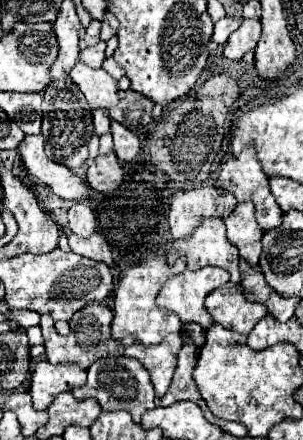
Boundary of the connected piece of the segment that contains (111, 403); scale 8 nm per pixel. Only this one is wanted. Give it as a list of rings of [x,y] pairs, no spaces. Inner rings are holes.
[[[117,356],[117,358],[101,358],[97,360],[97,364],[93,364],[87,370],[89,378],[87,384],[73,390],[73,396],[77,400],[87,400],[93,398],[99,402],[99,406],[107,412],[117,412],[117,410],[125,410],[133,416],[133,422],[141,422],[141,416],[145,414],[145,410],[155,408],[155,392],[153,392],[153,384],[149,378],[149,372],[145,368],[141,368],[141,364],[133,358],[125,358],[125,356]]]

